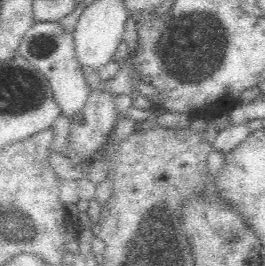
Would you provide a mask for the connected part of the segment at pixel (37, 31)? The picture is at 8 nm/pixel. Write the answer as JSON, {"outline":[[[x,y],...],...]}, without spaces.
{"outline":[[[37,22],[31,29],[25,32],[17,54],[23,58],[33,62],[33,66],[43,72],[43,76],[47,76],[49,86],[53,90],[53,97],[61,115],[69,117],[69,121],[77,121],[80,116],[80,110],[87,102],[89,94],[92,92],[88,82],[83,77],[83,70],[79,61],[75,60],[75,41],[73,35],[65,32],[60,22]]]}

